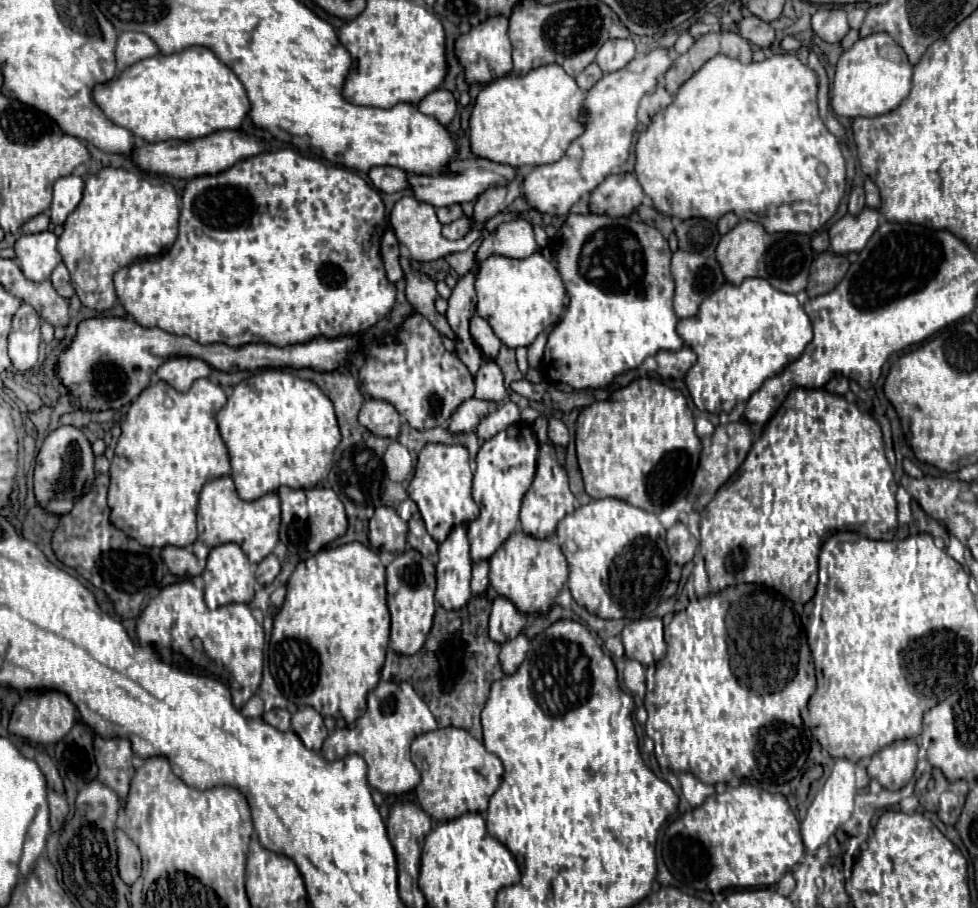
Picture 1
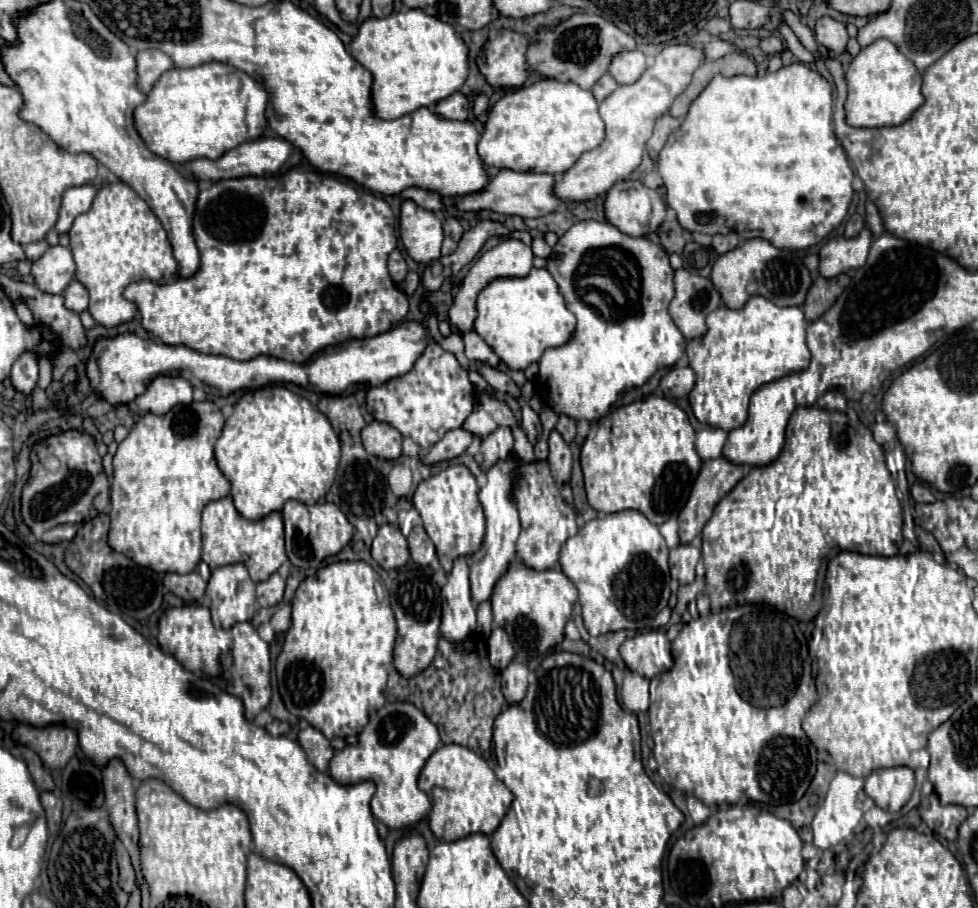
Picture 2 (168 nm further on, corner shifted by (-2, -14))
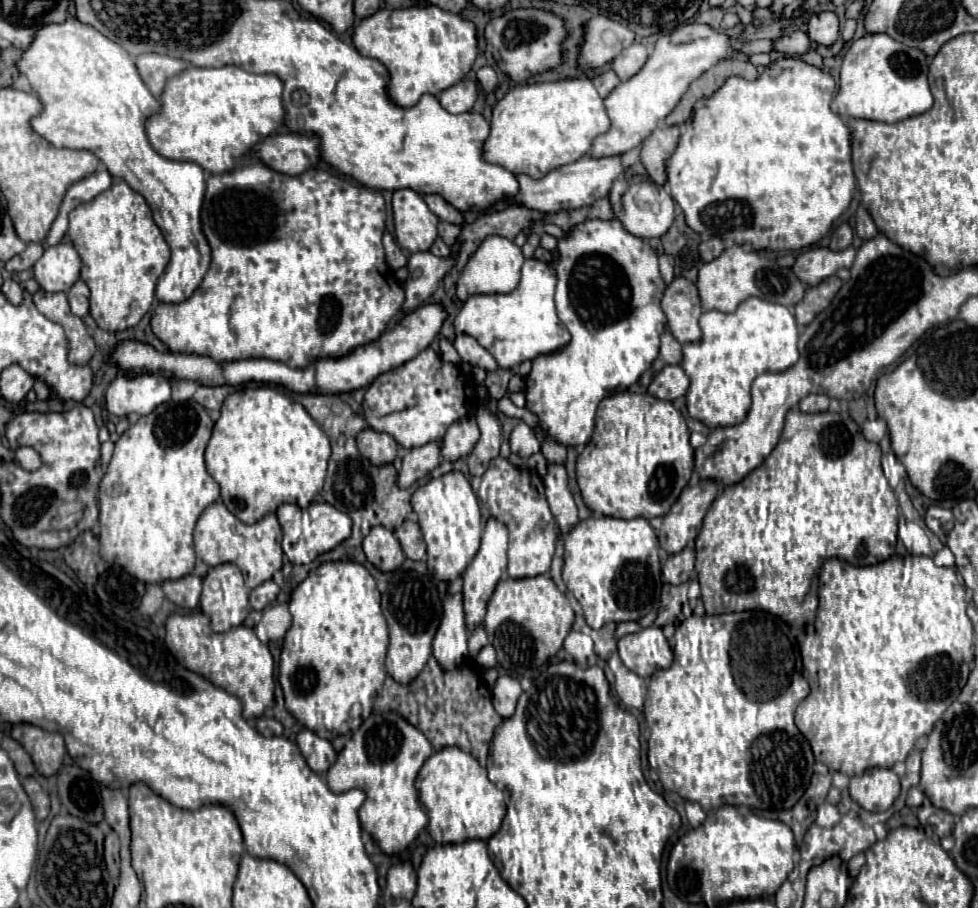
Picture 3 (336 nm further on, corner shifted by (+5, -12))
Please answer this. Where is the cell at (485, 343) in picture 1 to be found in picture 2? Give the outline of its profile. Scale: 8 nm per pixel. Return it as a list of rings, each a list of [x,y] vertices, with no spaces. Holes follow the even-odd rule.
[[[474,330],[466,332],[462,338],[464,338],[464,346],[466,346],[466,356],[470,360],[480,360],[492,368],[496,368],[500,364],[500,358],[492,352],[492,348]]]

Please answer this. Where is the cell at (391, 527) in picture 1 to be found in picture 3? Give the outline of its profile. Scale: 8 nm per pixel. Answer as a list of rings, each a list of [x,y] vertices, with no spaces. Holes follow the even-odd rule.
[[[385,526],[371,528],[363,540],[363,551],[367,560],[381,572],[393,572],[405,560],[399,540]]]

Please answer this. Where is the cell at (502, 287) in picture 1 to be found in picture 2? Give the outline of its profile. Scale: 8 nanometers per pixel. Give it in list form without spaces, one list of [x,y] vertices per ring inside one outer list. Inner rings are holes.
[[[532,268],[526,278],[498,278],[490,282],[478,294],[476,312],[474,330],[512,370],[526,370],[528,364],[540,360],[546,348],[566,344],[576,328],[576,318],[566,308],[558,284],[546,268]]]

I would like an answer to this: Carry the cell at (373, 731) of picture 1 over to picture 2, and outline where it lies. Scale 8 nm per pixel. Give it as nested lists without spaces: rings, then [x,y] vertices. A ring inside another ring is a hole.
[[[408,702],[384,704],[368,726],[358,734],[358,744],[338,750],[330,762],[330,776],[338,784],[358,784],[370,780],[376,784],[372,814],[388,828],[400,830],[412,826],[430,814],[430,798],[418,788],[418,774],[426,760],[438,750],[440,736],[436,726]]]

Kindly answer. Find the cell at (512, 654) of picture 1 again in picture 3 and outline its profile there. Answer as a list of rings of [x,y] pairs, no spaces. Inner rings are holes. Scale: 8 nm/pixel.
[[[499,676],[493,686],[493,706],[501,718],[509,718],[515,712],[515,704],[521,696],[521,684],[513,676]]]

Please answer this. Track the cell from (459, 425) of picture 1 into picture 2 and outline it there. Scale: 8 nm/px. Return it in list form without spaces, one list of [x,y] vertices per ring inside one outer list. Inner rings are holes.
[[[462,428],[454,430],[454,432],[446,432],[446,436],[436,442],[424,456],[422,456],[422,464],[424,466],[434,466],[434,464],[440,464],[440,462],[446,462],[446,460],[452,460],[456,456],[460,456],[468,446],[470,442],[474,440],[474,436]]]

